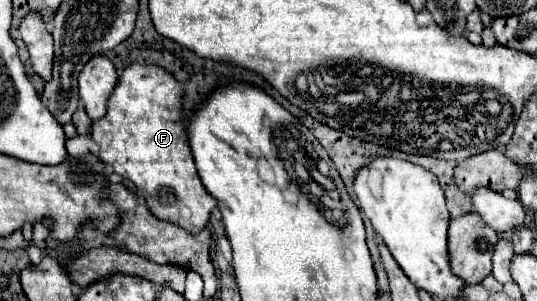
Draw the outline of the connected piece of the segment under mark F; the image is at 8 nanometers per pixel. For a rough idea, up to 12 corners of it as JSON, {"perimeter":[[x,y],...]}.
{"perimeter":[[126,66],[98,156],[148,210],[198,234],[216,200],[160,66]]}

